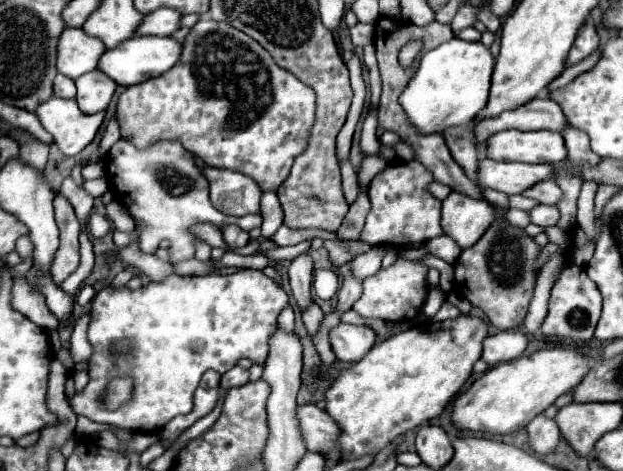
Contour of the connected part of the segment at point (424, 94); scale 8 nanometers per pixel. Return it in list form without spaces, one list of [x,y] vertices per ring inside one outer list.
[[[453,37],[451,41],[425,53],[419,69],[399,97],[409,123],[425,135],[443,133],[449,127],[471,123],[487,105],[493,63],[495,61],[483,43],[467,43],[459,37]]]

